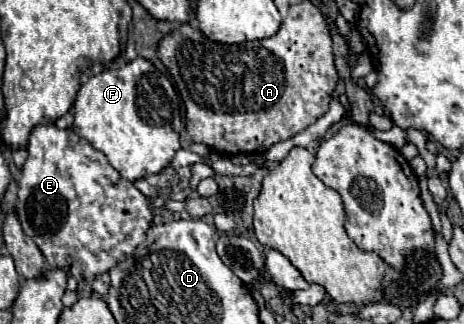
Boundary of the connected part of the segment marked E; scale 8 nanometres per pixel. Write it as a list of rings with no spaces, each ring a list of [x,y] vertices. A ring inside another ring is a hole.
[[[38,125],[28,139],[28,159],[18,181],[18,215],[22,229],[46,257],[48,267],[58,267],[76,279],[92,279],[116,267],[118,261],[132,255],[144,241],[144,233],[152,223],[152,209],[148,199],[108,163],[108,159],[78,137],[72,129],[58,129],[56,125]]]

